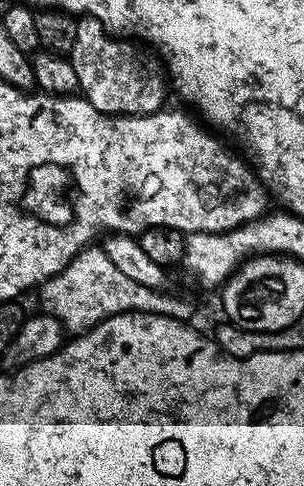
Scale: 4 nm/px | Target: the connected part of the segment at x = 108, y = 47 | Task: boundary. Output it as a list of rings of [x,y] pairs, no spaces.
[[[80,17],[76,24],[78,34],[70,58],[78,73],[79,94],[94,109],[103,115],[152,115],[165,106],[164,94],[170,87],[161,60],[151,50],[109,35],[96,19]]]

